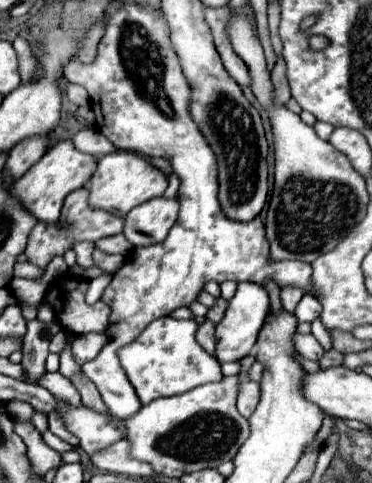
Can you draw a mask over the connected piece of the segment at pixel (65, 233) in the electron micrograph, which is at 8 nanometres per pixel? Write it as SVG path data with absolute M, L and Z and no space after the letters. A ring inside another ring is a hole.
M78 189L64 199L60 223L38 223L32 229L30 239L28 239L28 247L24 253L26 253L30 263L46 269L46 265L56 255L64 255L68 249L72 249L72 243L78 243L78 241L92 241L94 243L102 237L112 237L112 235L122 233L122 227L124 227L124 217L110 215L102 209L92 209L88 205L88 189Z

